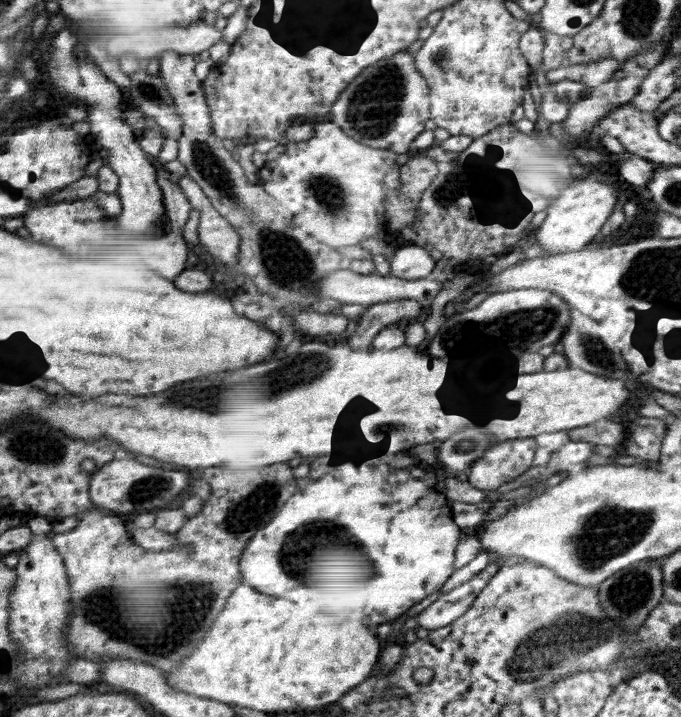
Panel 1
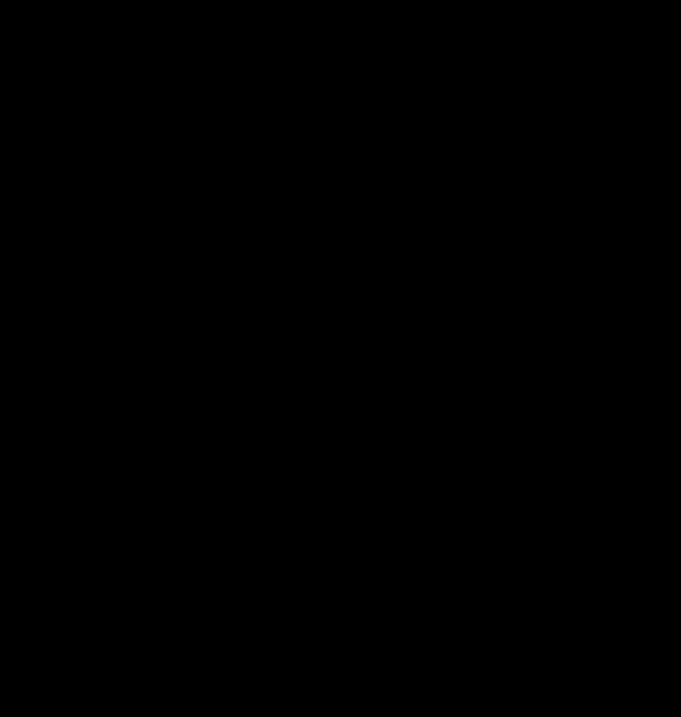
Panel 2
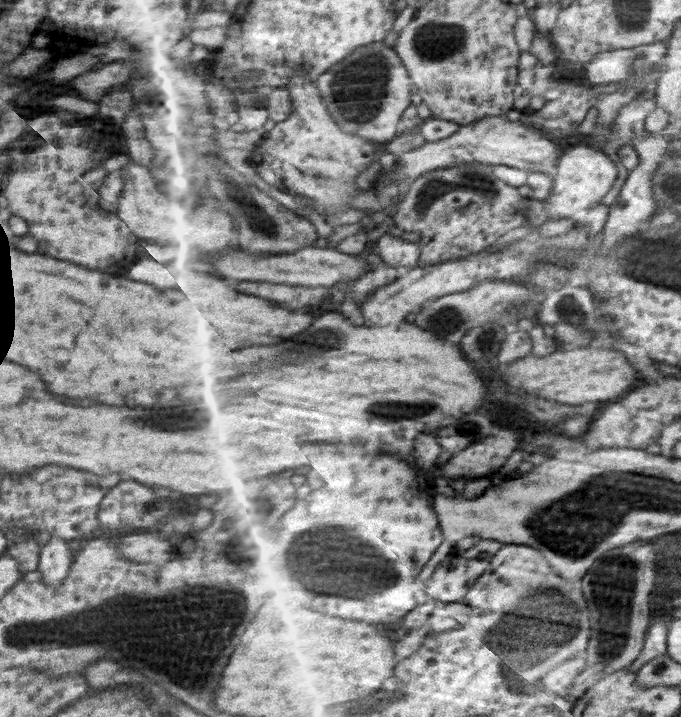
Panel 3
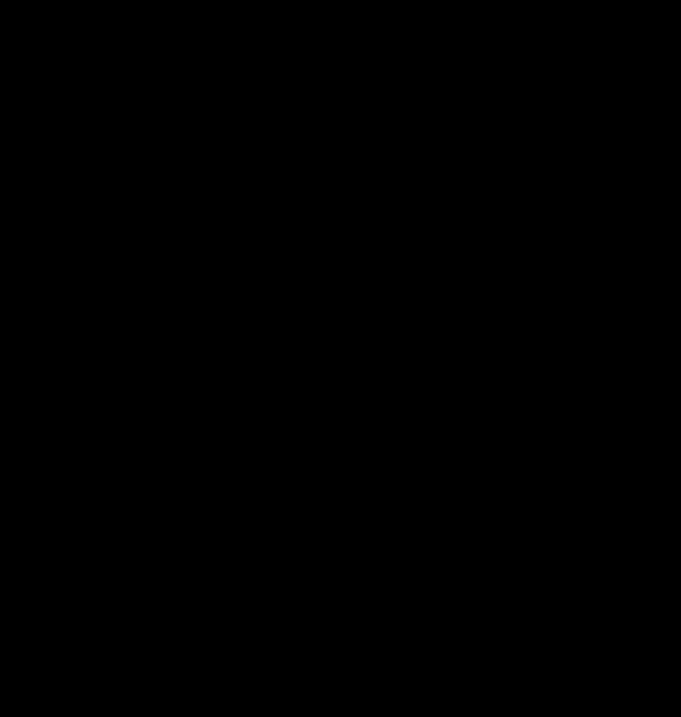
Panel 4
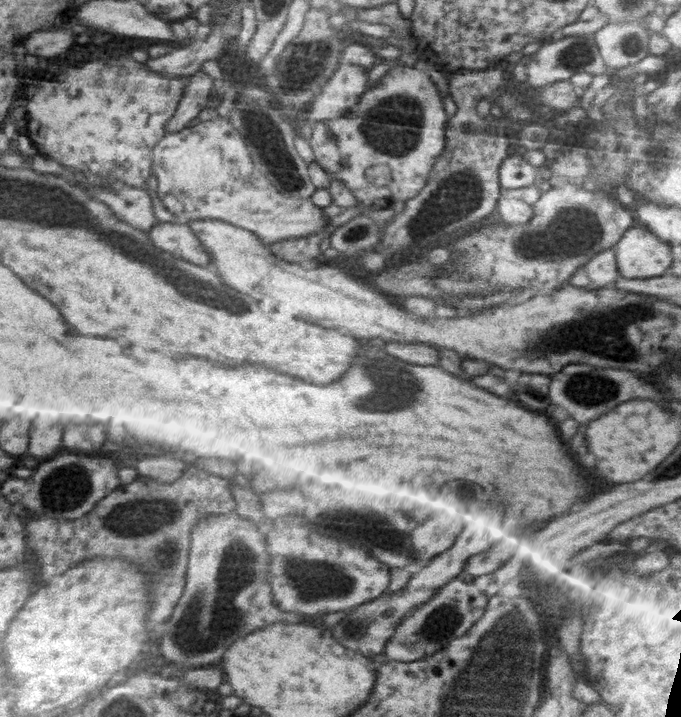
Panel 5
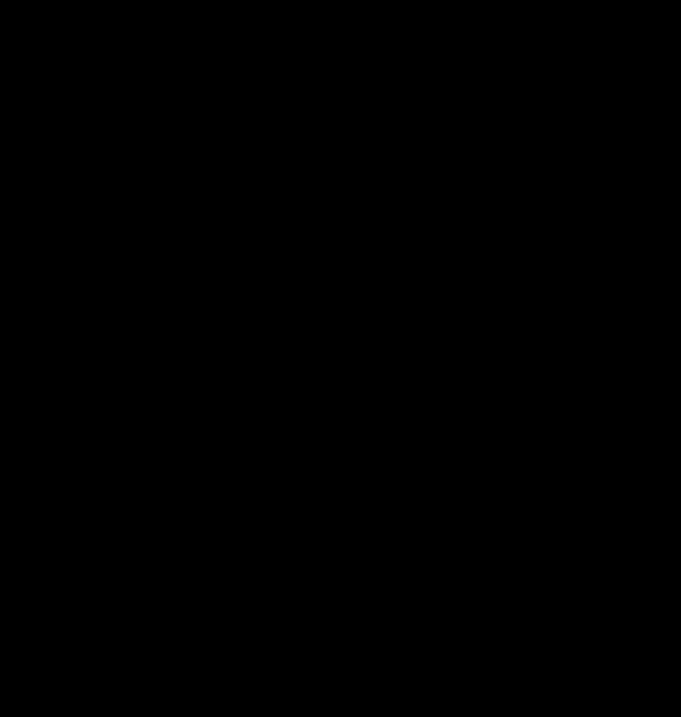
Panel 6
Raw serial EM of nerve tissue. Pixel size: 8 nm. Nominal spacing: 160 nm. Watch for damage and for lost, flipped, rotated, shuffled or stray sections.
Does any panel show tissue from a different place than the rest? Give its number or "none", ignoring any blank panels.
none

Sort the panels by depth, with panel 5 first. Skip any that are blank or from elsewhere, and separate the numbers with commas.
5, 3, 1

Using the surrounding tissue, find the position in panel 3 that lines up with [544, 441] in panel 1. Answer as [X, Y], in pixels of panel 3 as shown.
[532, 422]

